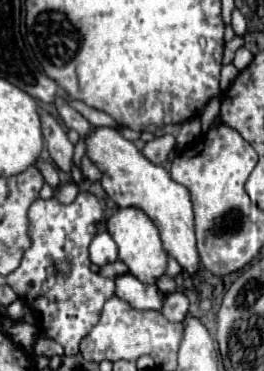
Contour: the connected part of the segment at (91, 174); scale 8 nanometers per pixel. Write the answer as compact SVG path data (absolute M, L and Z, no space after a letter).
M87 156L81 158L81 172L83 172L83 176L85 176L87 180L91 180L91 182L101 180L101 170L99 170Z

